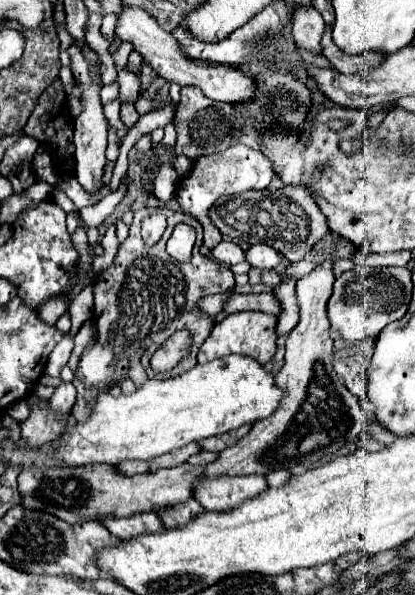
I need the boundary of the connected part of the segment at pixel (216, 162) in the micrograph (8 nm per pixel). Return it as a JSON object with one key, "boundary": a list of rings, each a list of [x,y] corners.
{"boundary":[[[236,144],[236,146],[230,146],[224,152],[198,158],[194,170],[190,172],[190,176],[180,180],[180,186],[176,190],[176,198],[178,198],[178,202],[182,206],[182,210],[186,214],[192,214],[194,218],[198,218],[198,222],[204,226],[204,244],[208,248],[214,248],[216,244],[222,242],[222,234],[218,232],[218,228],[214,224],[210,224],[208,208],[220,196],[238,194],[238,192],[246,192],[246,190],[264,190],[264,188],[268,188],[268,184],[272,180],[274,180],[272,162],[262,152],[252,150],[252,148],[244,146],[244,144]]]}

